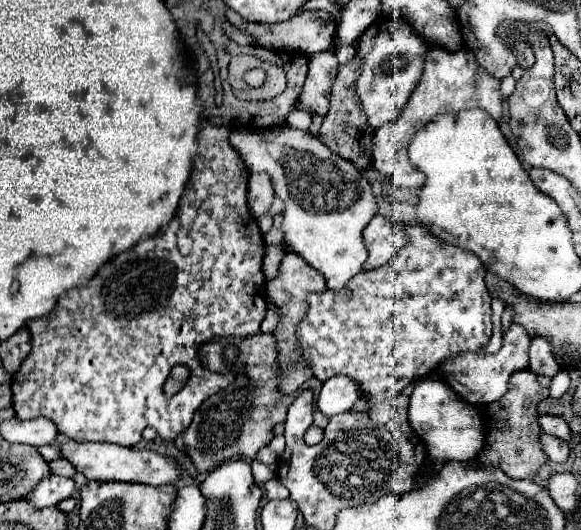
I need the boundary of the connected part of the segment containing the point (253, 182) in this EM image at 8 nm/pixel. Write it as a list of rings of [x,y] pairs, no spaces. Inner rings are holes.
[[[252,173],[248,179],[248,209],[254,217],[268,213],[274,201],[274,189],[266,173]]]

